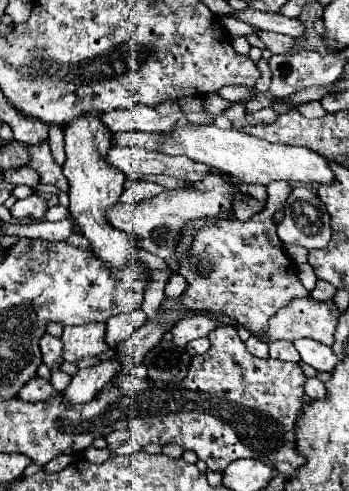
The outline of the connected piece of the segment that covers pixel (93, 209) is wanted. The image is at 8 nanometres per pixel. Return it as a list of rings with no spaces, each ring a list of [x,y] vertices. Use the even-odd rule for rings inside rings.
[[[86,114],[78,118],[78,122],[72,122],[64,130],[64,148],[66,148],[66,164],[64,164],[64,176],[68,178],[68,194],[70,194],[70,216],[80,226],[82,236],[90,242],[90,248],[96,258],[100,258],[108,270],[126,270],[130,264],[138,264],[144,268],[142,276],[146,286],[152,282],[152,270],[142,262],[134,258],[134,242],[132,236],[126,230],[114,228],[106,212],[120,200],[124,192],[124,180],[126,174],[118,170],[116,166],[108,164],[104,160],[108,148],[112,146],[112,134],[110,130],[100,122],[100,114]]]

